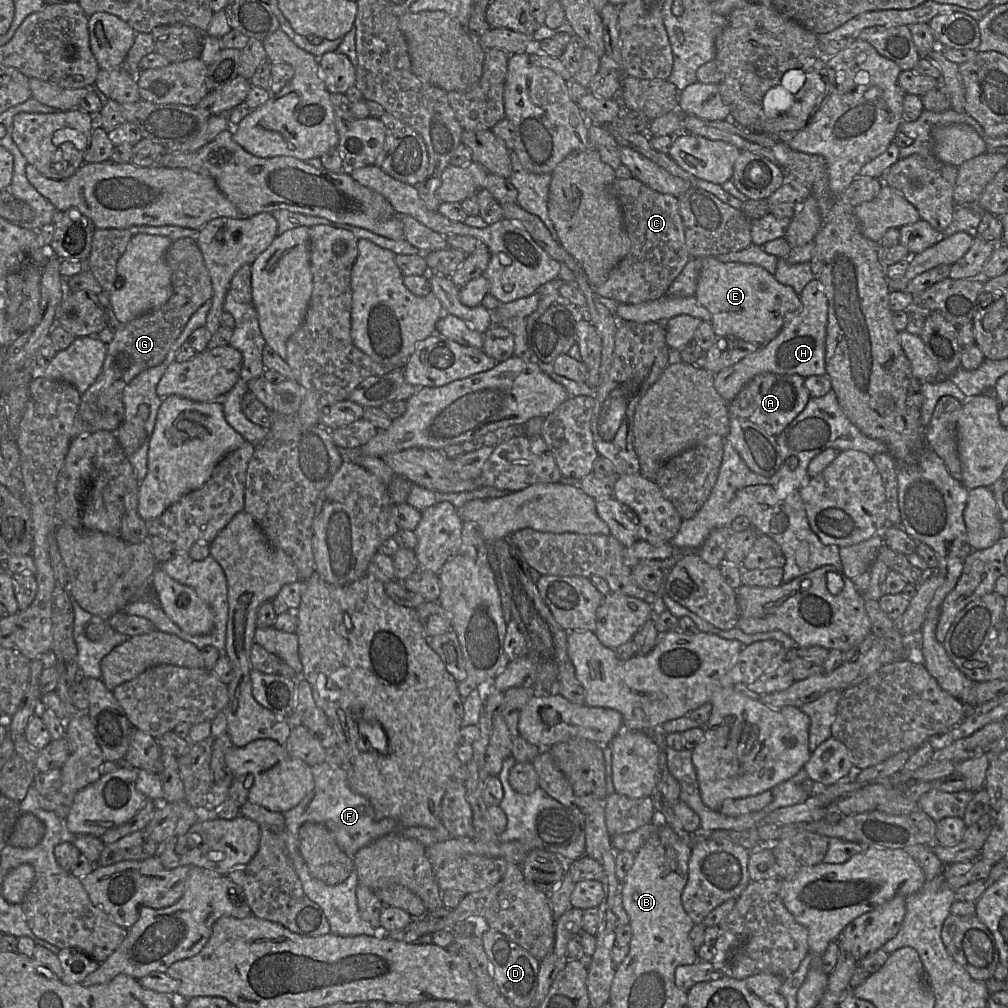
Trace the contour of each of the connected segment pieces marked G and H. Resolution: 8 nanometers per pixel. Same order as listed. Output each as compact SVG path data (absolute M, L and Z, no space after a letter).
M186 237L174 241L166 253L166 263L171 271L171 297L162 307L121 324L116 329L114 338L107 345L101 372L81 395L71 440L101 430L115 433L124 421L124 388L140 373L161 365L191 316L200 306L212 300L211 279L194 239Z
M814 279L804 287L799 297L802 303L801 311L784 324L773 340L736 364L715 374L714 387L727 402L733 400L753 377L761 373L798 374L804 378L826 374L825 353L828 318L826 294L821 283Z

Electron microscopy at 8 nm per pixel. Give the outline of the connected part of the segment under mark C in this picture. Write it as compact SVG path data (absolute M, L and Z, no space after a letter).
M616 178L612 185L624 216L629 252L615 266L608 279L596 288L597 294L623 304L638 304L658 299L667 291L691 259L678 197L652 190L636 178Z

